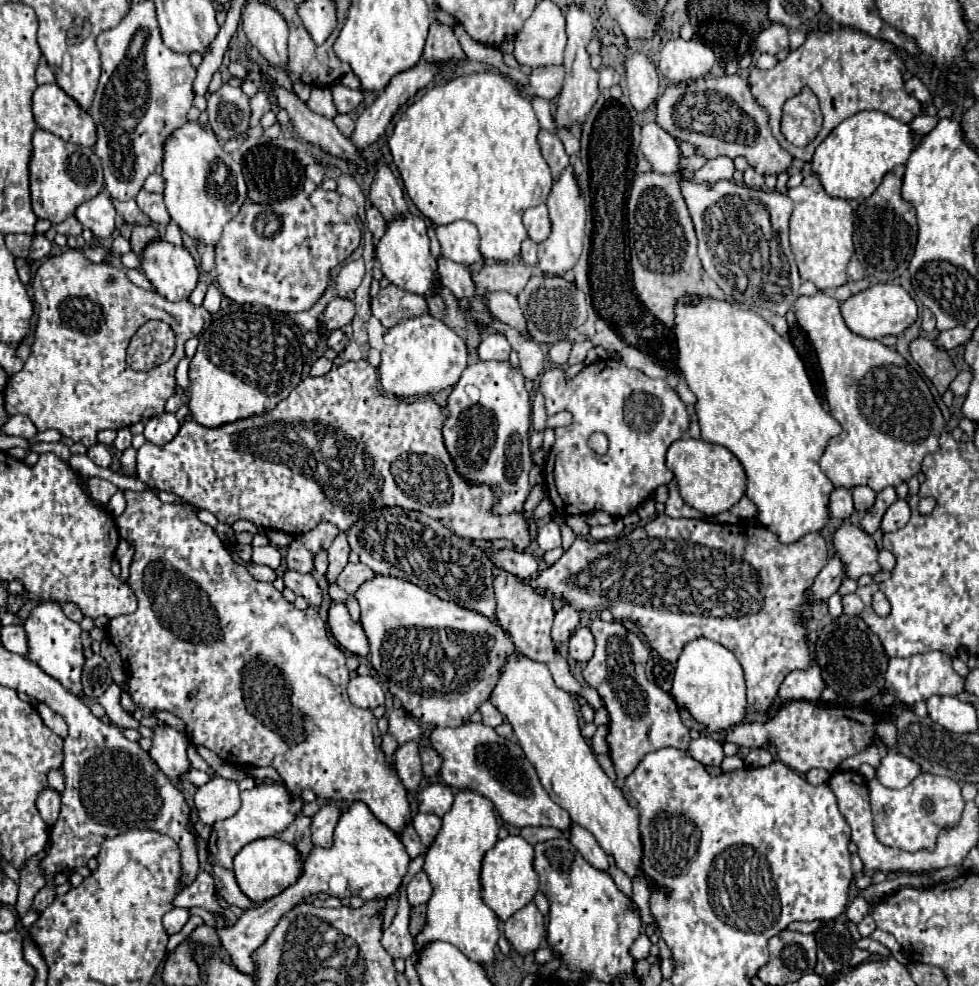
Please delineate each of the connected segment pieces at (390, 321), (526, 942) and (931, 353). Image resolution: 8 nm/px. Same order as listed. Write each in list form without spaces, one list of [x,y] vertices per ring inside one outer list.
[[[392,283],[380,289],[380,293],[372,299],[372,315],[378,317],[386,329],[400,323],[400,319],[414,319],[416,315],[424,315],[426,307],[428,305],[422,295],[404,291]]]
[[[528,903],[520,911],[516,911],[510,919],[506,919],[504,935],[520,955],[534,953],[542,945],[546,935],[544,917],[538,911],[538,907],[534,903]]]
[[[918,337],[910,343],[912,359],[922,367],[924,375],[934,383],[934,387],[944,393],[952,379],[958,375],[956,365],[952,363],[952,357],[946,353],[946,349],[936,347],[930,339]]]

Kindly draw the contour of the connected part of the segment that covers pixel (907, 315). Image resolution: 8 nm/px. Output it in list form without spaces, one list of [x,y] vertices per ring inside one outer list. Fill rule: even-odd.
[[[876,283],[870,285],[866,291],[854,295],[852,299],[846,299],[842,303],[842,317],[852,333],[868,339],[880,339],[884,335],[898,335],[908,329],[916,321],[918,311],[914,299],[908,295],[906,289],[902,289],[900,285]]]

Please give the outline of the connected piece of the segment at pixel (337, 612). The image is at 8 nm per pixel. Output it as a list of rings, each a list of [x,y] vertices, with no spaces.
[[[332,603],[328,611],[328,625],[334,635],[334,639],[350,653],[364,657],[368,655],[368,639],[364,635],[364,629],[360,623],[356,623],[344,603]]]

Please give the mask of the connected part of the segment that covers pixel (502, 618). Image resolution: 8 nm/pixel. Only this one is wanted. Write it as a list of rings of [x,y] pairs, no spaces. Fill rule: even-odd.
[[[502,569],[496,571],[496,579],[494,579],[494,595],[496,595],[496,619],[498,623],[510,633],[512,641],[516,643],[516,649],[532,659],[532,661],[542,661],[550,667],[550,673],[554,677],[554,683],[575,695],[582,695],[594,710],[598,710],[603,706],[602,700],[597,691],[593,688],[583,688],[578,685],[578,681],[572,677],[566,659],[554,649],[552,645],[552,637],[550,637],[550,629],[552,629],[552,621],[554,621],[554,607],[552,607],[552,599],[546,597],[544,593],[524,585],[516,575],[510,575]],[[502,575],[502,577],[498,577]]]

